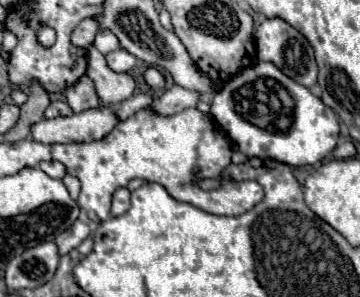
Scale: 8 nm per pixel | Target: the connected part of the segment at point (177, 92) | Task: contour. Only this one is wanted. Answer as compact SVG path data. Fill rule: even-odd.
M174 84L170 90L166 90L162 96L158 96L152 104L152 108L158 112L158 114L164 114L164 116L170 116L170 114L176 114L176 112L182 112L186 108L194 108L196 104L200 102L200 94L194 92L194 90L186 90L178 84Z

